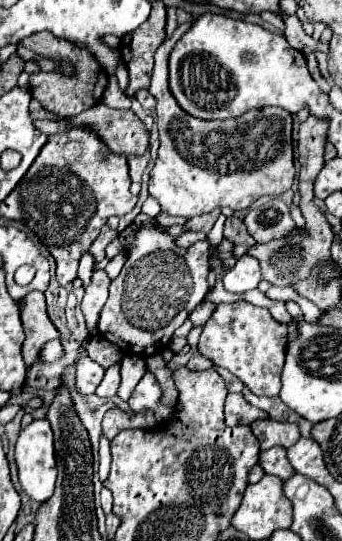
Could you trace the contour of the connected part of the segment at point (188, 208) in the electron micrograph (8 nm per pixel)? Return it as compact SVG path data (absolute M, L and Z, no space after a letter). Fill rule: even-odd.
M187 23L179 25L155 53L155 69L149 91L157 99L155 117L161 147L149 179L149 195L161 203L165 213L191 219L217 207L245 211L263 195L277 197L285 193L291 189L295 179L291 141L293 119L287 111L279 107L263 107L241 115L241 119L203 121L187 115L173 99L167 81L167 59L173 45L187 29Z

